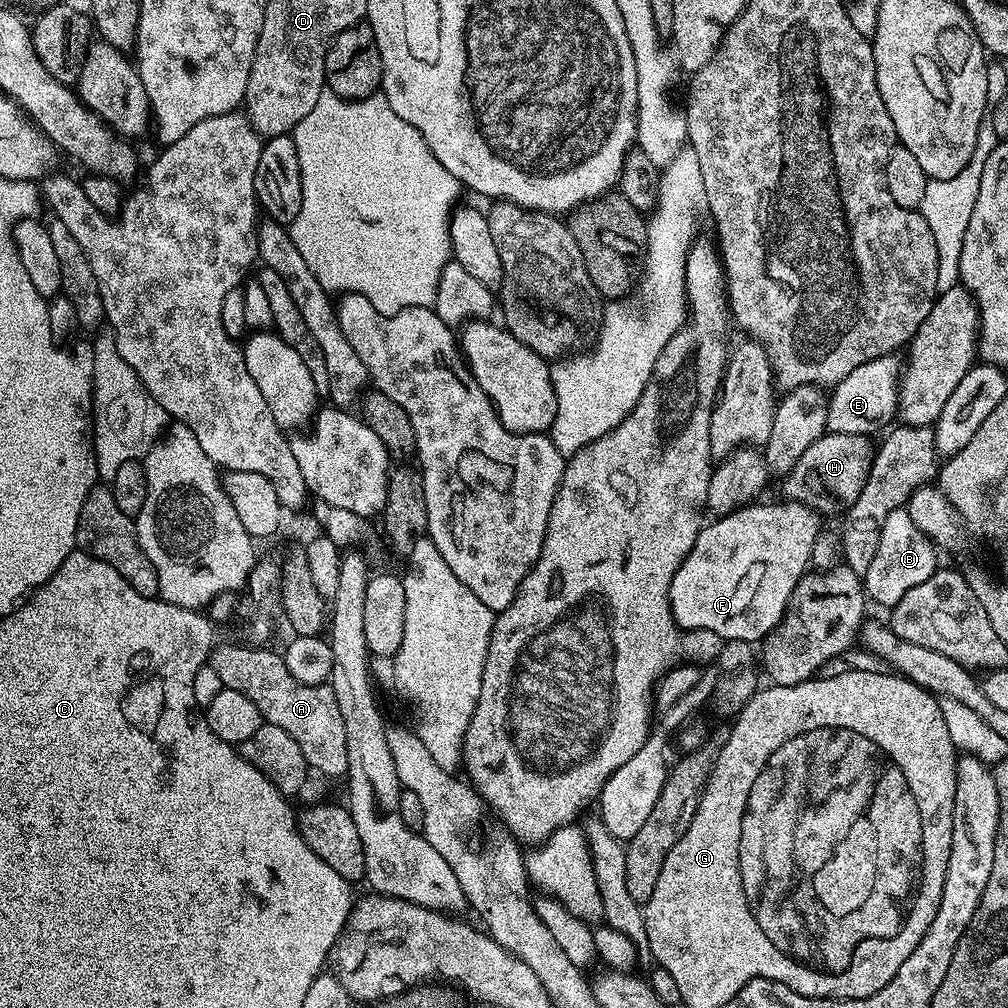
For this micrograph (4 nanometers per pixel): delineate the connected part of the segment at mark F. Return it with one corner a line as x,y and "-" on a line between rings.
753,502
729,516
705,523
690,554
678,566
671,582
671,612
682,630
710,630
722,640
763,641
780,624
798,582
809,571
814,542
822,535
821,517
804,504

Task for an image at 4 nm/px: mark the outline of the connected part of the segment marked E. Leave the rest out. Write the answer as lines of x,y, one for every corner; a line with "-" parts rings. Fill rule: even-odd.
899,355
874,358
850,370
842,382
831,389
828,396
827,431
834,434
858,434
871,437
879,428
887,429
897,419
900,406
900,373
902,360

